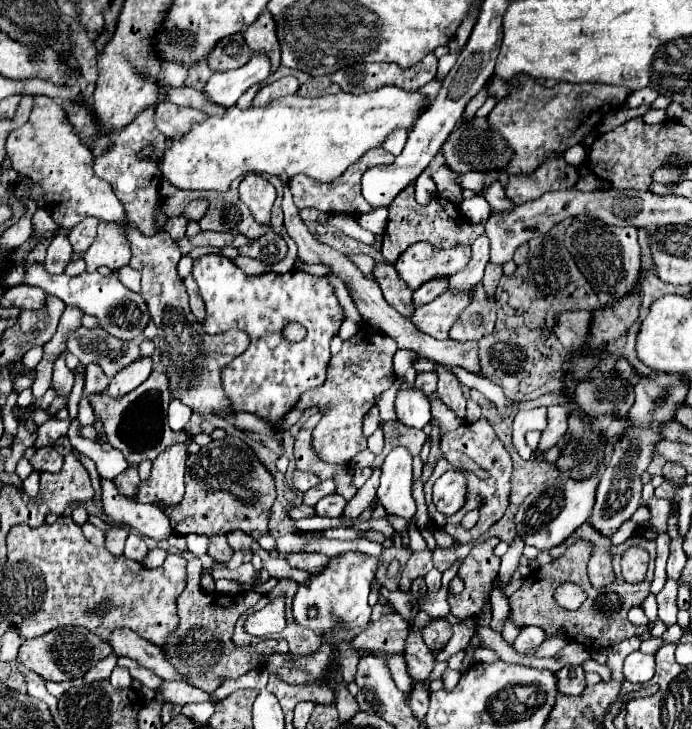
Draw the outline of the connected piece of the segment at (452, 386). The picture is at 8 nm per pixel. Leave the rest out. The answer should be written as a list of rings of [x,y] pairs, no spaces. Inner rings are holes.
[[[438,368],[438,378],[440,378],[438,380],[438,396],[440,396],[440,400],[450,410],[454,410],[456,418],[466,420],[466,398],[462,396],[458,378],[452,376],[450,372],[446,372],[444,368]]]

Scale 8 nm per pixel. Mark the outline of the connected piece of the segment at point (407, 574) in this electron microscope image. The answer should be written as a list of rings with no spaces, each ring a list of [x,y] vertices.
[[[422,550],[422,552],[412,552],[406,568],[402,570],[402,578],[400,578],[400,590],[408,592],[410,584],[414,578],[424,576],[426,572],[432,570],[432,550]]]

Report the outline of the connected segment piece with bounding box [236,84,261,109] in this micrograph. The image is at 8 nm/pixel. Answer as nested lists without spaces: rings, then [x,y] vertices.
[[[254,85],[252,87],[250,87],[236,102],[236,106],[238,106],[238,108],[240,109],[246,109],[249,108],[252,105],[252,101],[254,99],[254,97],[256,96],[256,94],[258,93],[258,91],[260,90],[261,86],[258,85]]]

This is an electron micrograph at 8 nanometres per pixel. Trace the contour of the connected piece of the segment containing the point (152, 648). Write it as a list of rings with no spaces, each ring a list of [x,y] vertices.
[[[118,628],[116,632],[112,632],[108,644],[112,646],[116,656],[126,656],[136,660],[144,668],[158,674],[162,680],[182,680],[172,668],[172,664],[164,658],[160,646],[136,636],[136,632],[128,628]]]

